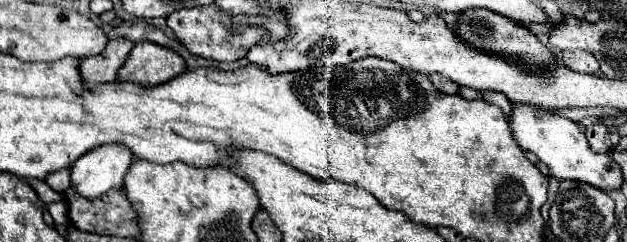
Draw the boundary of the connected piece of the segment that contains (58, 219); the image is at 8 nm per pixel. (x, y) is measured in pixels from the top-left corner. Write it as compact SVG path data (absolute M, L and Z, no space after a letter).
M49 203L47 209L49 209L51 217L55 219L55 223L59 223L59 225L67 225L67 209L65 209L63 203Z

